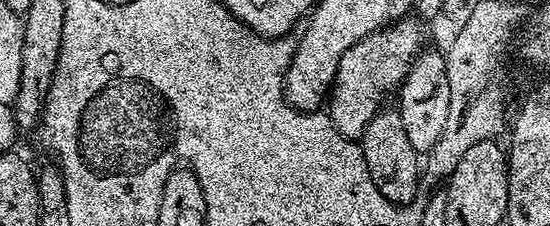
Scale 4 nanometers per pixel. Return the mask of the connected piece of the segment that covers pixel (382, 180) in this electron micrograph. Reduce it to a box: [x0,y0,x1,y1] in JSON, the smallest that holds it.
[360,109,420,205]

